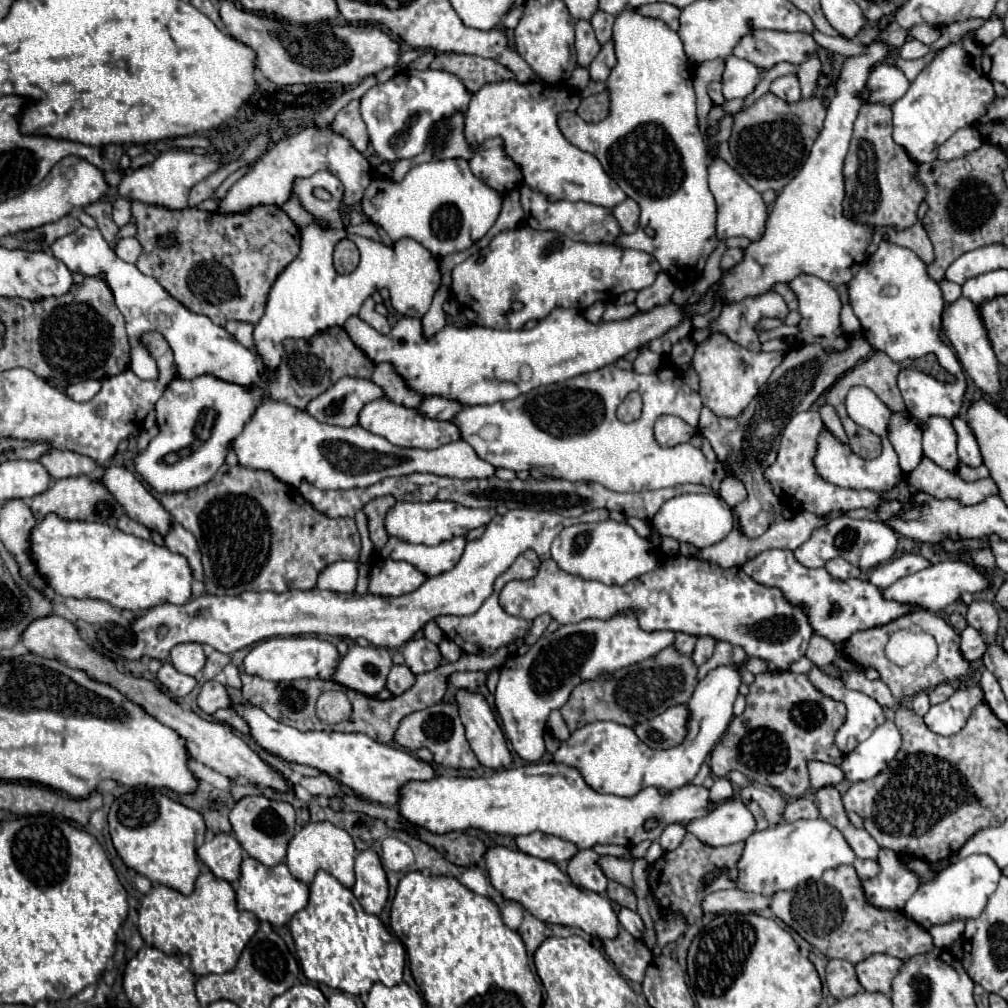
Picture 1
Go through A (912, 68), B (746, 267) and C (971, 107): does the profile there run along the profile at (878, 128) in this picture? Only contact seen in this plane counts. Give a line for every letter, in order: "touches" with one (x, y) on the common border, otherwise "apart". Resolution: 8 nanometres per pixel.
A: apart
B: touches (844, 176)
C: touches (896, 142)

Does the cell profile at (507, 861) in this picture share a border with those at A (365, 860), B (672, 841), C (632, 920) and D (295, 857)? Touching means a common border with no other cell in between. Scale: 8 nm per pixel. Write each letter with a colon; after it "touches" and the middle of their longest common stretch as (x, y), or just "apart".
A: apart
B: apart
C: touches (618, 918)
D: apart

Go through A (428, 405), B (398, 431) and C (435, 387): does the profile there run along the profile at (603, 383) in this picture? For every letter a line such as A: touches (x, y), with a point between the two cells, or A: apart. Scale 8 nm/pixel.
A: touches (456, 413)
B: touches (457, 429)
C: touches (538, 386)

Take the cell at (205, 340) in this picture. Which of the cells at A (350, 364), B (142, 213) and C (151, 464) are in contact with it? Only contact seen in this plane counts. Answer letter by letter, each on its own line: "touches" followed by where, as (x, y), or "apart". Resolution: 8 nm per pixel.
A: touches (265, 383)
B: touches (176, 298)
C: touches (222, 380)

